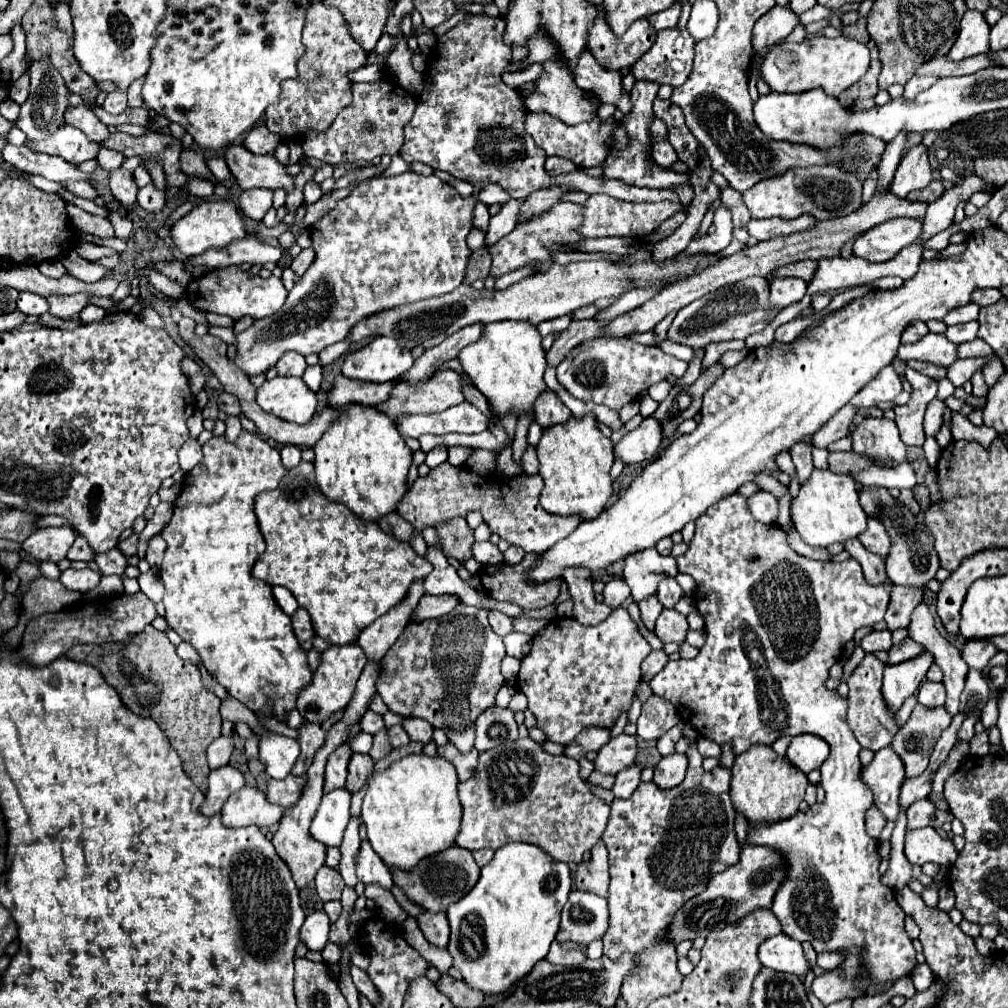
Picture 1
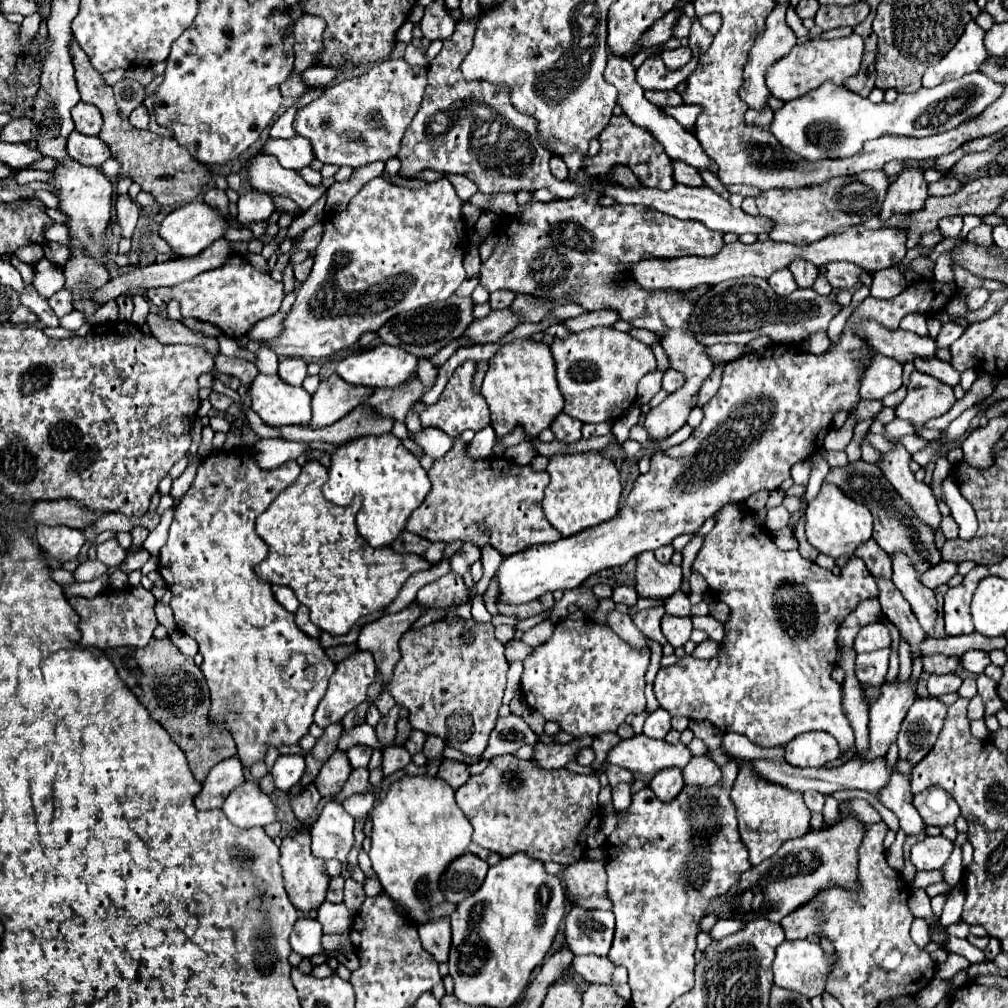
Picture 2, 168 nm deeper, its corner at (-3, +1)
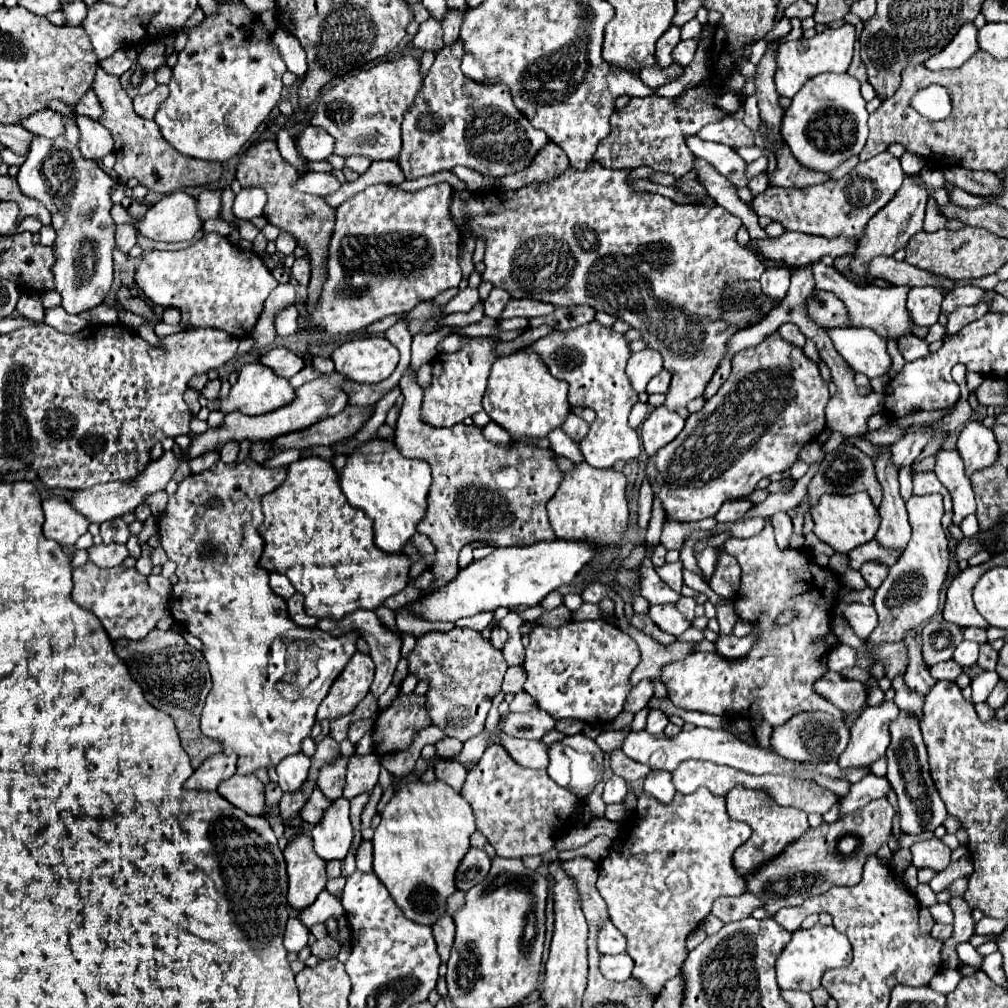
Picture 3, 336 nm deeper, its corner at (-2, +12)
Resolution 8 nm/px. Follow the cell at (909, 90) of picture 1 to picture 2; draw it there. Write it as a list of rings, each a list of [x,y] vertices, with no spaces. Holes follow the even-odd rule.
[[[970,22],[948,56],[944,56],[940,64],[928,68],[922,78],[922,86],[932,88],[946,80],[958,80],[970,72],[976,72],[986,58],[988,54],[984,48],[984,30],[976,22]]]

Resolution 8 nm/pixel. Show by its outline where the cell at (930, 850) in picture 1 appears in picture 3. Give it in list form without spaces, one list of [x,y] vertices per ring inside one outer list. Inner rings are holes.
[[[937,837],[923,839],[911,845],[913,865],[915,867],[931,867],[935,871],[943,871],[949,865],[951,849]]]

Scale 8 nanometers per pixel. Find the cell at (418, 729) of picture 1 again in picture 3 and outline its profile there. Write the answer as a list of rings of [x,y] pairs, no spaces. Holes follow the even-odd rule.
[[[443,737],[441,741],[437,741],[435,743],[435,749],[437,749],[437,755],[441,755],[441,757],[453,757],[455,753],[459,753],[461,751],[461,747],[463,747],[463,743],[461,741],[457,741],[457,739],[451,739],[451,737]]]

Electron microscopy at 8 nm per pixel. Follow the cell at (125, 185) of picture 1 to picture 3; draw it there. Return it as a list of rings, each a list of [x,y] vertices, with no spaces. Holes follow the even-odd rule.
[[[131,223],[117,225],[117,229],[115,229],[115,239],[117,239],[117,247],[119,247],[121,251],[127,253],[127,251],[135,245],[135,237],[137,237],[137,233],[135,233],[135,229],[131,229]]]

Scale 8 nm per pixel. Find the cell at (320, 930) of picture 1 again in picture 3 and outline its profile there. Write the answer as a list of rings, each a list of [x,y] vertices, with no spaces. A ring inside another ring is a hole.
[[[291,917],[287,921],[287,931],[285,931],[285,949],[301,951],[307,945],[307,939],[309,939],[309,929],[303,925],[299,917]]]

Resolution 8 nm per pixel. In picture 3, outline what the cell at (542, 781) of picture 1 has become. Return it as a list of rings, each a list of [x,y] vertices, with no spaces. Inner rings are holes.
[[[499,743],[487,747],[481,761],[467,773],[461,797],[467,799],[473,809],[477,831],[487,837],[497,855],[519,859],[555,849],[557,841],[571,827],[573,813],[583,805],[581,797],[557,785],[545,771],[517,765]]]

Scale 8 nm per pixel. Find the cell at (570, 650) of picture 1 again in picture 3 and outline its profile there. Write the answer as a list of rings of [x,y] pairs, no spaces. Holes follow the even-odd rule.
[[[567,621],[561,627],[535,627],[529,633],[523,667],[527,671],[525,691],[553,719],[579,719],[605,725],[615,719],[631,691],[631,673],[639,665],[639,649],[613,623]]]

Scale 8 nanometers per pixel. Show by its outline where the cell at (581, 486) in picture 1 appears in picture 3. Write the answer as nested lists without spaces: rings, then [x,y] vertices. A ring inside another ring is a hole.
[[[585,461],[575,463],[571,471],[563,473],[561,485],[547,503],[547,511],[555,537],[593,541],[599,547],[595,559],[609,563],[615,557],[615,549],[619,547],[629,517],[625,499],[625,475],[615,471],[613,467],[597,469]]]

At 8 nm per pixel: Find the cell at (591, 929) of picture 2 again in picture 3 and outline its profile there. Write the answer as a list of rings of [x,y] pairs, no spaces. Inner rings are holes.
[[[609,919],[599,921],[597,949],[599,949],[599,953],[621,953],[621,951],[625,951],[625,937],[617,931],[617,927]]]

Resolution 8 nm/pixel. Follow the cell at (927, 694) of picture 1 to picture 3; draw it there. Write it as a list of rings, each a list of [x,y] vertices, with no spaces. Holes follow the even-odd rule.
[[[951,659],[951,661],[937,663],[937,665],[929,667],[929,671],[931,671],[931,677],[933,679],[949,679],[949,681],[955,681],[963,673],[963,667]]]

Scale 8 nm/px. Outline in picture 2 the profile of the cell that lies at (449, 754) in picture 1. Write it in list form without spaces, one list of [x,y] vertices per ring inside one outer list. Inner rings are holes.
[[[442,760],[438,776],[442,780],[446,780],[452,788],[460,788],[464,784],[464,780],[470,778],[468,774],[468,764],[460,762],[460,760]]]

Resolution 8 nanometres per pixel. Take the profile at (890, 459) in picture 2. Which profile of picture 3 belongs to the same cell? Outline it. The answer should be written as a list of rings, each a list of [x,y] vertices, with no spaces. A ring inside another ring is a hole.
[[[911,495],[909,501],[905,501],[905,505],[909,513],[909,523],[913,527],[913,535],[903,557],[889,569],[887,579],[877,589],[873,605],[879,615],[879,625],[867,637],[867,645],[871,645],[871,649],[883,643],[901,641],[909,629],[919,627],[937,611],[939,589],[949,567],[947,537],[941,525],[941,517],[945,513],[941,495]]]

